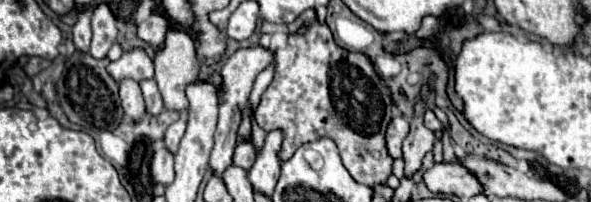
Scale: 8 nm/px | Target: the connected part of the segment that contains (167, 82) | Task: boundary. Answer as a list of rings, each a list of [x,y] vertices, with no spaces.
[[[170,25],[166,39],[162,43],[162,49],[156,51],[154,55],[154,79],[158,83],[158,89],[164,97],[164,107],[166,109],[176,109],[176,111],[186,111],[188,109],[188,99],[186,99],[186,85],[196,81],[200,73],[200,65],[196,61],[196,53],[194,53],[194,39],[190,37],[188,31]]]

